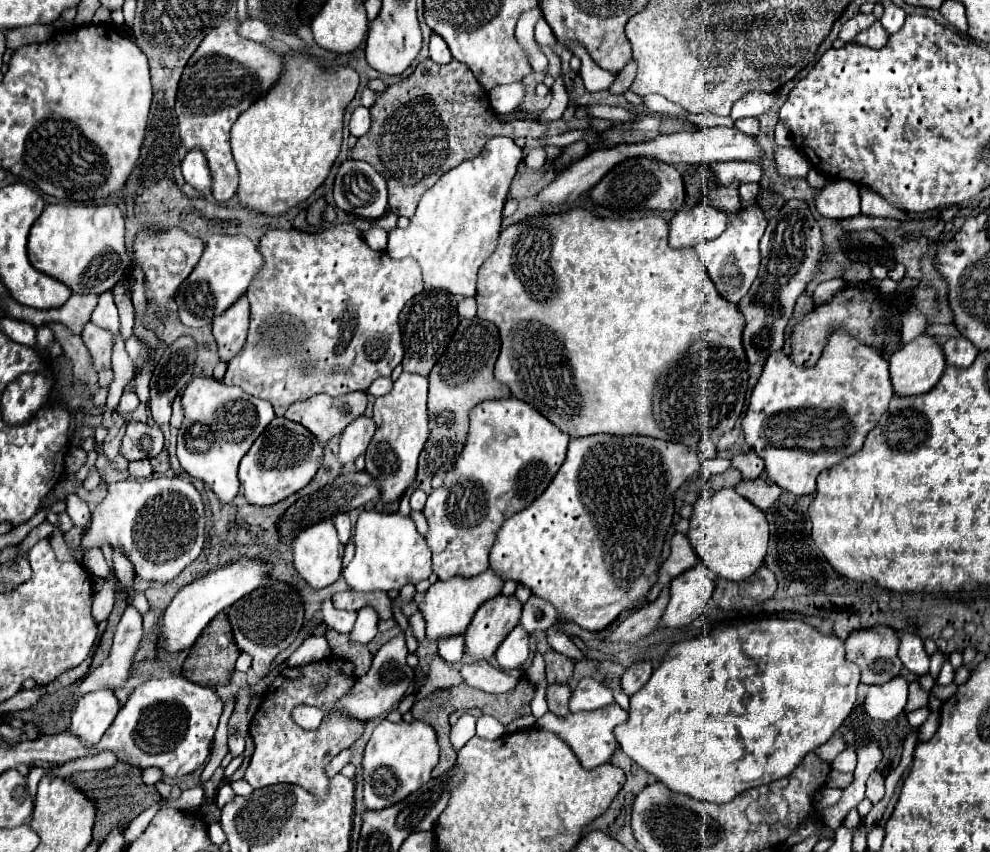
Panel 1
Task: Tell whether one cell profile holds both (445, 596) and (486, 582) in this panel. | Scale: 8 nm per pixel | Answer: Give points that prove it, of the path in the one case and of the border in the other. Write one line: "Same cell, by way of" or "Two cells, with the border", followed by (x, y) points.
Same cell, by way of (448, 599)

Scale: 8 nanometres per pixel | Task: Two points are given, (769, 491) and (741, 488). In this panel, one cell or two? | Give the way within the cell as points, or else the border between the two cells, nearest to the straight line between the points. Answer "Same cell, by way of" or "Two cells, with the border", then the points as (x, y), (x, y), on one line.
Same cell, by way of (755, 487)

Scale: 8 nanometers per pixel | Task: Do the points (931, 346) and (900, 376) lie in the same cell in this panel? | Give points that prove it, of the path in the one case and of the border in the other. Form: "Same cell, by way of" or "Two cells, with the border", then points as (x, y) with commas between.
Same cell, by way of (916, 364)

